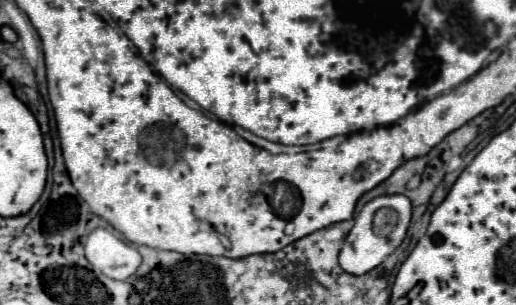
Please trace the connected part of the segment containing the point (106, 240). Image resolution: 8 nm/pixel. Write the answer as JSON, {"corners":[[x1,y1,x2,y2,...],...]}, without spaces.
{"corners":[[94,229,86,239,86,259,110,279,128,279,142,263,140,253,106,229]]}

